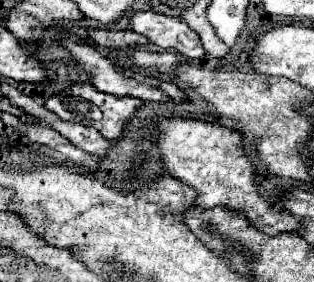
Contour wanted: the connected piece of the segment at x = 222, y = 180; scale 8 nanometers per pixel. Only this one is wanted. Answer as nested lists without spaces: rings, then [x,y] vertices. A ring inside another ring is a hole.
[[[160,118],[158,128],[162,130],[156,138],[162,168],[172,178],[178,178],[196,190],[196,208],[208,210],[222,206],[236,210],[250,222],[250,226],[270,236],[294,232],[298,228],[298,220],[292,214],[278,210],[276,206],[272,208],[272,204],[258,196],[256,174],[242,150],[242,136],[238,132],[194,118]]]

